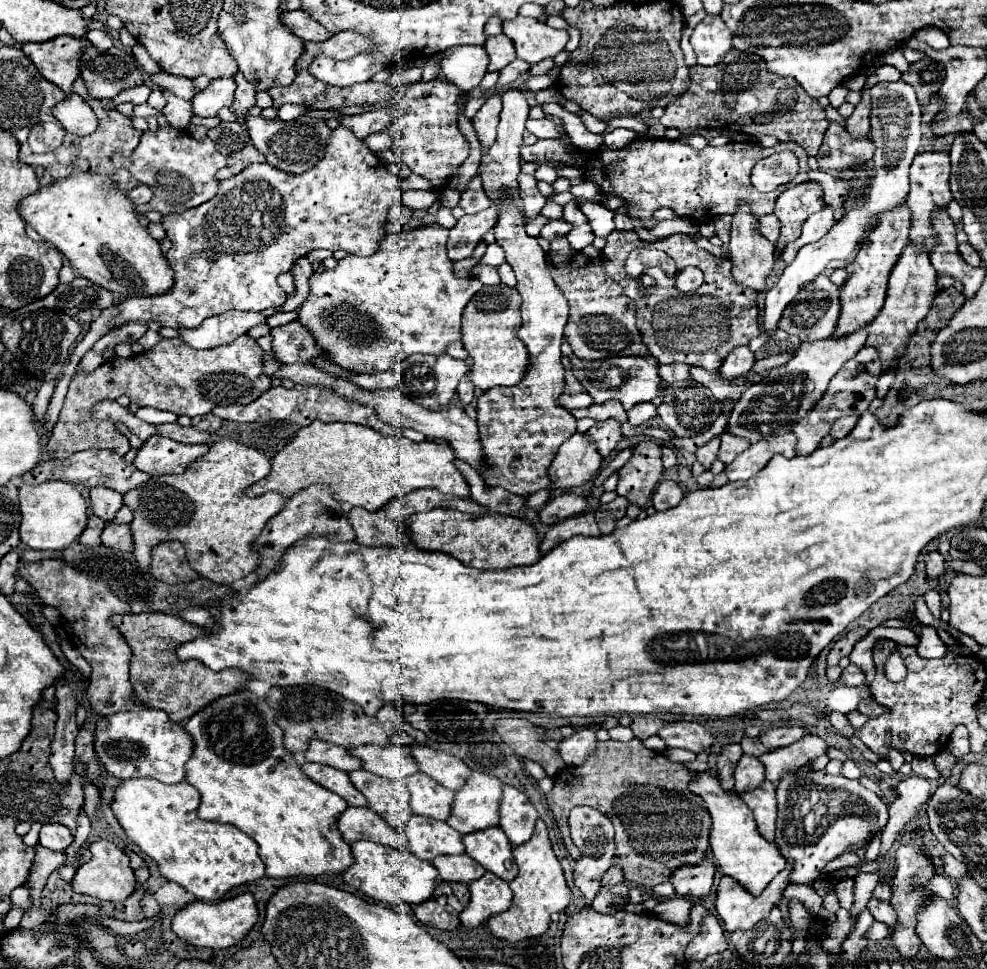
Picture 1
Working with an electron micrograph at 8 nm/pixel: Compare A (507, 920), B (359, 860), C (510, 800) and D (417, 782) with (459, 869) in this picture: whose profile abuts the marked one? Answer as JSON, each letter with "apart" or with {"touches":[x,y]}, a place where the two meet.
{"A":"apart","B":{"touches":[435,868]},"C":"apart","D":"apart"}

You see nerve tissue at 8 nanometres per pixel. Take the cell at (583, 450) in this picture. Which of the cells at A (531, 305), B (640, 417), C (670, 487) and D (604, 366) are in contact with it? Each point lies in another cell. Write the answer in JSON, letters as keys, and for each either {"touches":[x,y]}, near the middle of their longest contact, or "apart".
{"A":{"touches":[554,458]},"B":"apart","C":"apart","D":"apart"}

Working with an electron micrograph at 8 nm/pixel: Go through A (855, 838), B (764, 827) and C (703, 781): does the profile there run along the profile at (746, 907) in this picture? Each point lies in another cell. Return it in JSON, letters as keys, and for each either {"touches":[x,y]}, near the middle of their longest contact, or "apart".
{"A":{"touches":[790,871]},"B":"apart","C":{"touches":[748,891]}}

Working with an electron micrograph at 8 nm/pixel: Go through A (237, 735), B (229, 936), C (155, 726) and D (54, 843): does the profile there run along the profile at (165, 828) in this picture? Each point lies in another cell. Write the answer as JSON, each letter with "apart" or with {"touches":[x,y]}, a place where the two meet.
{"A":{"touches":[227,823]},"B":{"touches":[207,900]},"C":{"touches":[153,778]},"D":"apart"}

